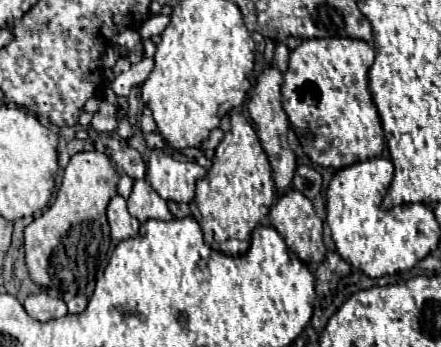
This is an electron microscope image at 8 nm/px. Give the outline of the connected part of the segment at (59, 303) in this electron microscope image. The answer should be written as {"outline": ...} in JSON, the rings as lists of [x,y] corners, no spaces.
{"outline":[[[47,291],[33,293],[23,301],[27,313],[37,321],[51,321],[55,317],[63,317],[67,313],[67,305],[59,297],[51,297]]]}

